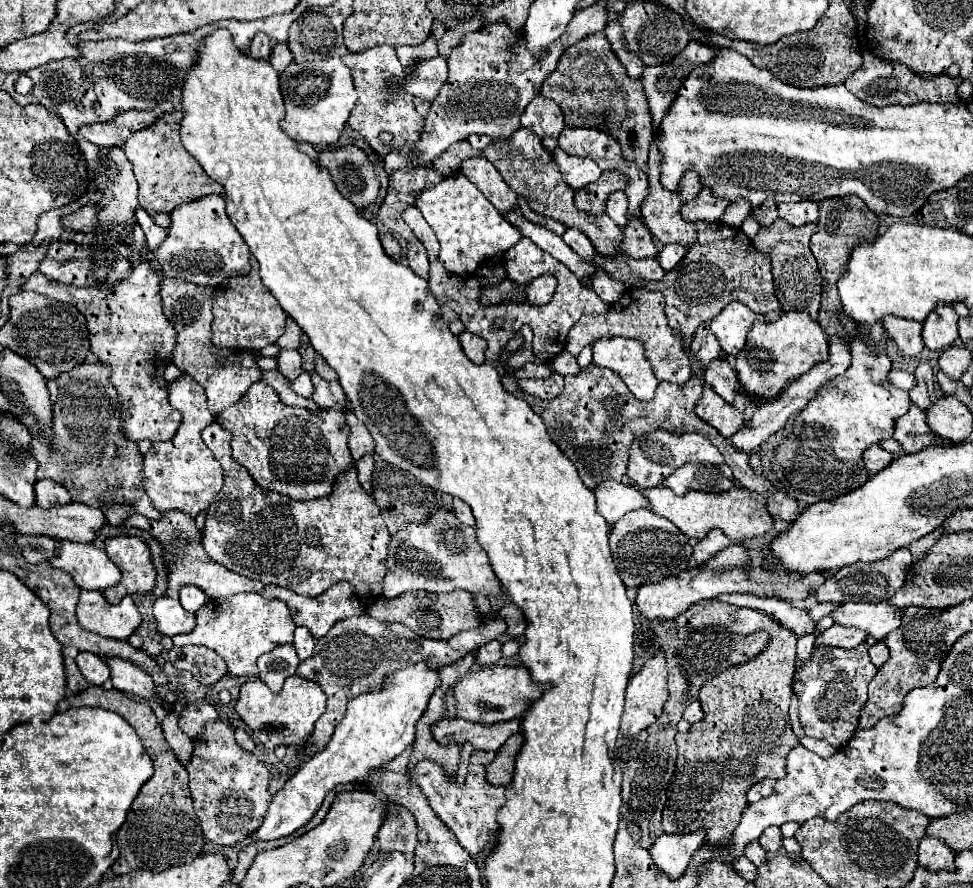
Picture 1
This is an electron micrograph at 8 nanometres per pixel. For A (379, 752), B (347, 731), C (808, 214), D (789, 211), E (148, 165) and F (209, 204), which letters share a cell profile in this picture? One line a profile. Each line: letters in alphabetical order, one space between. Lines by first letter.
A B
C D
E
F

